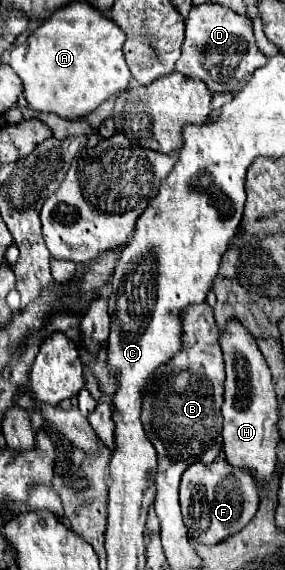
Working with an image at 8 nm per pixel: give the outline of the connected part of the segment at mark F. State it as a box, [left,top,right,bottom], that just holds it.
[180,457,258,545]

